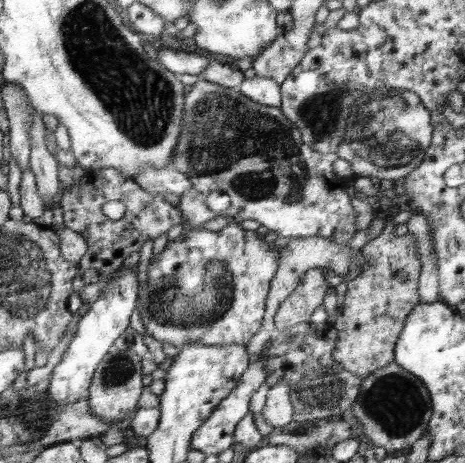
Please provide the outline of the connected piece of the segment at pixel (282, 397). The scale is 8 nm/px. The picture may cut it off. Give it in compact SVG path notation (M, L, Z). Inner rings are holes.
M282 378L269 390L262 416L266 422L276 428L293 427L294 408L290 399L290 386Z

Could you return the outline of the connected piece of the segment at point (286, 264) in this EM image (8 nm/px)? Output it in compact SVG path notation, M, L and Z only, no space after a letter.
M310 236L307 238L292 238L288 246L284 246L280 250L280 259L282 260L279 262L278 273L271 282L270 293L267 295L266 317L263 319L262 329L243 348L248 352L249 357L255 354L260 355L263 352L264 345L278 334L276 325L274 325L274 316L277 314L280 304L296 289L300 277L312 269L328 269L344 278L352 269L352 263L354 263L352 259L353 249L347 245L337 244L330 238Z

